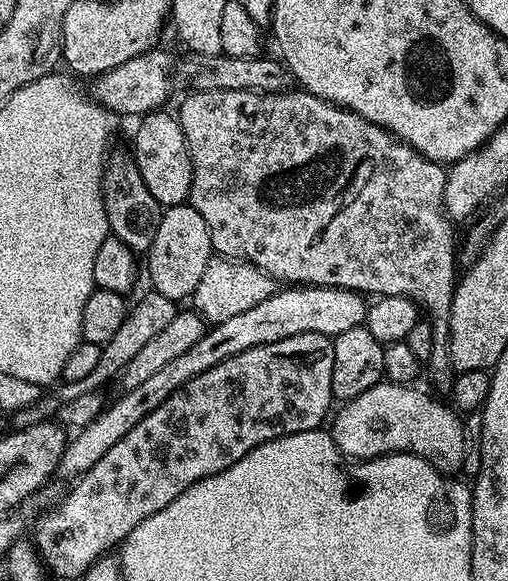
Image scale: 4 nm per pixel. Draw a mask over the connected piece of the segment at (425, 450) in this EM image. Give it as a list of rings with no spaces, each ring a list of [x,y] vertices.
[[[384,380],[369,388],[369,392],[342,403],[329,422],[329,433],[340,455],[351,460],[370,460],[382,454],[416,454],[444,475],[451,476],[454,470],[461,469],[467,454],[467,438],[459,419],[462,417],[450,405],[442,406],[417,387]]]

